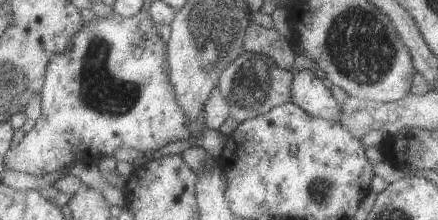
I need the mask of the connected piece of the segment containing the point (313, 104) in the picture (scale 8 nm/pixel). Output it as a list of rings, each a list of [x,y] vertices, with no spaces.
[[[309,68],[295,72],[292,102],[319,118],[338,122],[338,116],[341,115],[341,104],[328,89],[328,83]]]

